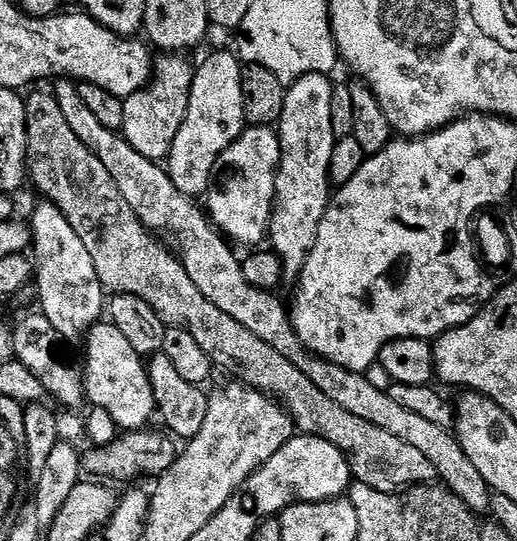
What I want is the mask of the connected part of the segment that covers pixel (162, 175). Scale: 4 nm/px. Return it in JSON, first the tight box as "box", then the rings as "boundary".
{"box":[53,79,491,512],"boundary":[[[61,79],[58,80],[57,87],[53,89],[53,94],[59,101],[60,112],[66,117],[67,123],[74,130],[75,135],[92,152],[96,153],[99,161],[107,168],[112,180],[119,186],[119,191],[123,194],[123,199],[127,205],[134,210],[135,215],[150,231],[158,233],[161,231],[167,233],[173,238],[174,248],[177,250],[178,256],[184,268],[187,269],[187,275],[195,284],[195,289],[199,289],[199,293],[203,293],[203,297],[207,297],[207,301],[211,305],[215,305],[215,309],[219,309],[219,313],[223,313],[233,320],[239,321],[239,325],[243,325],[243,329],[247,329],[255,337],[259,337],[259,341],[267,341],[267,345],[271,345],[271,349],[275,349],[275,353],[283,353],[283,357],[287,357],[287,361],[291,361],[291,365],[295,365],[307,377],[311,377],[311,382],[317,386],[319,393],[327,393],[327,397],[331,397],[331,401],[335,401],[335,405],[347,409],[347,413],[355,413],[355,417],[363,417],[363,421],[371,421],[371,425],[379,425],[379,429],[384,429],[387,433],[399,437],[399,441],[407,441],[407,445],[419,449],[419,453],[423,453],[423,457],[427,457],[427,461],[431,461],[431,465],[437,471],[437,479],[454,495],[458,495],[466,508],[470,512],[477,511],[488,512],[491,507],[491,492],[489,486],[483,481],[483,477],[479,477],[479,469],[475,469],[475,465],[471,465],[471,457],[467,457],[467,453],[463,453],[461,443],[457,440],[456,434],[448,427],[440,427],[426,421],[424,417],[408,409],[403,409],[398,402],[392,401],[388,390],[376,387],[371,380],[359,371],[348,371],[339,365],[335,365],[326,359],[318,359],[313,352],[307,350],[303,345],[303,341],[297,336],[297,330],[293,328],[293,321],[290,312],[276,299],[273,291],[264,291],[251,285],[247,281],[247,277],[243,277],[243,269],[241,268],[241,259],[232,251],[234,248],[222,237],[217,227],[213,225],[210,217],[202,208],[194,204],[196,203],[190,196],[182,193],[175,187],[175,183],[171,181],[168,170],[161,166],[156,160],[145,158],[141,153],[136,151],[131,144],[116,131],[107,129],[106,126],[99,124],[95,115],[84,104],[81,97],[80,88],[74,80]]]}

